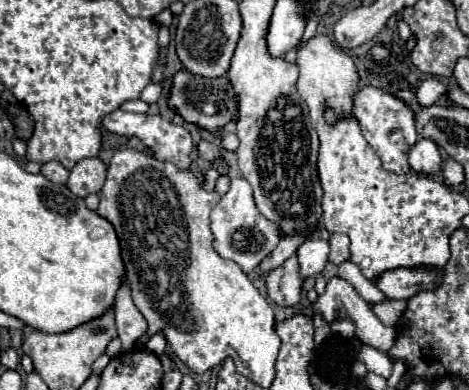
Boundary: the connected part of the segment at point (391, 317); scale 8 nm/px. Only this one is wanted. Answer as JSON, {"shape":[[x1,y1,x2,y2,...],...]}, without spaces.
{"shape":[[384,301,374,305,374,315,384,323,384,325,394,325,398,321,398,315,408,309,406,301]]}

